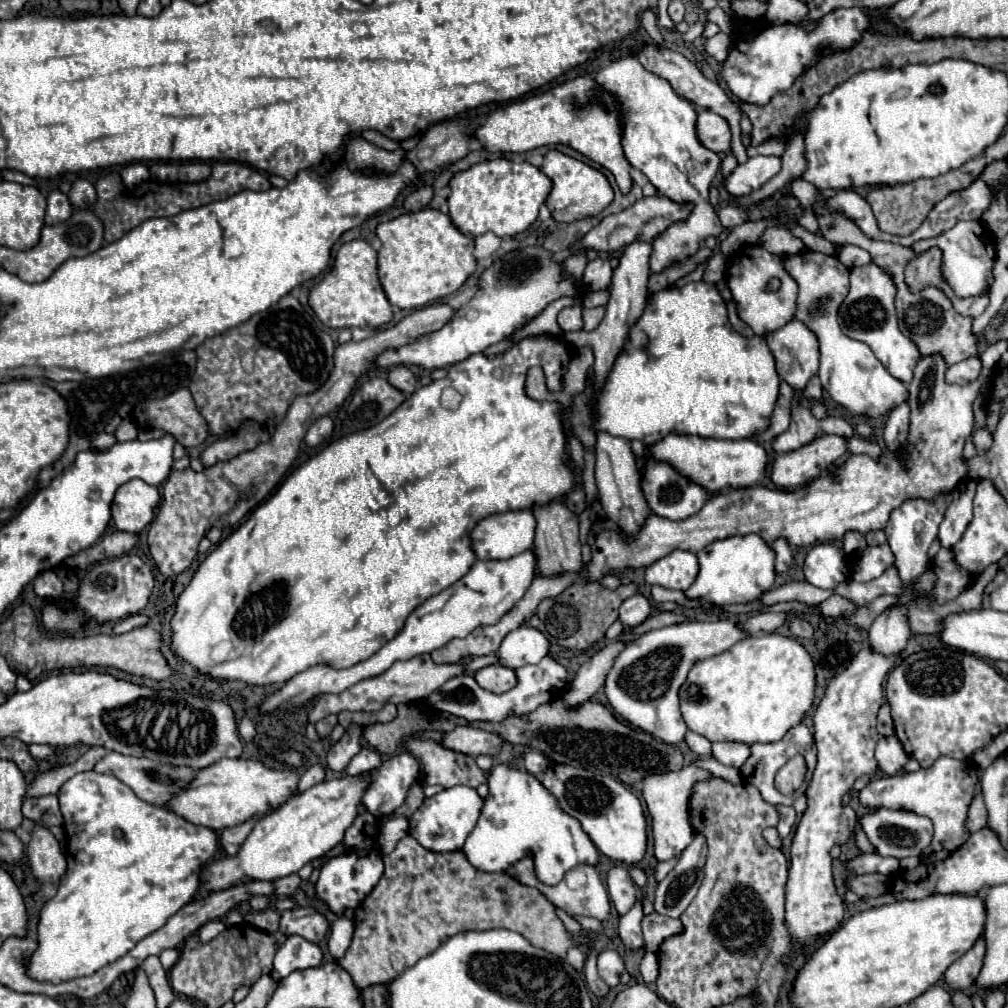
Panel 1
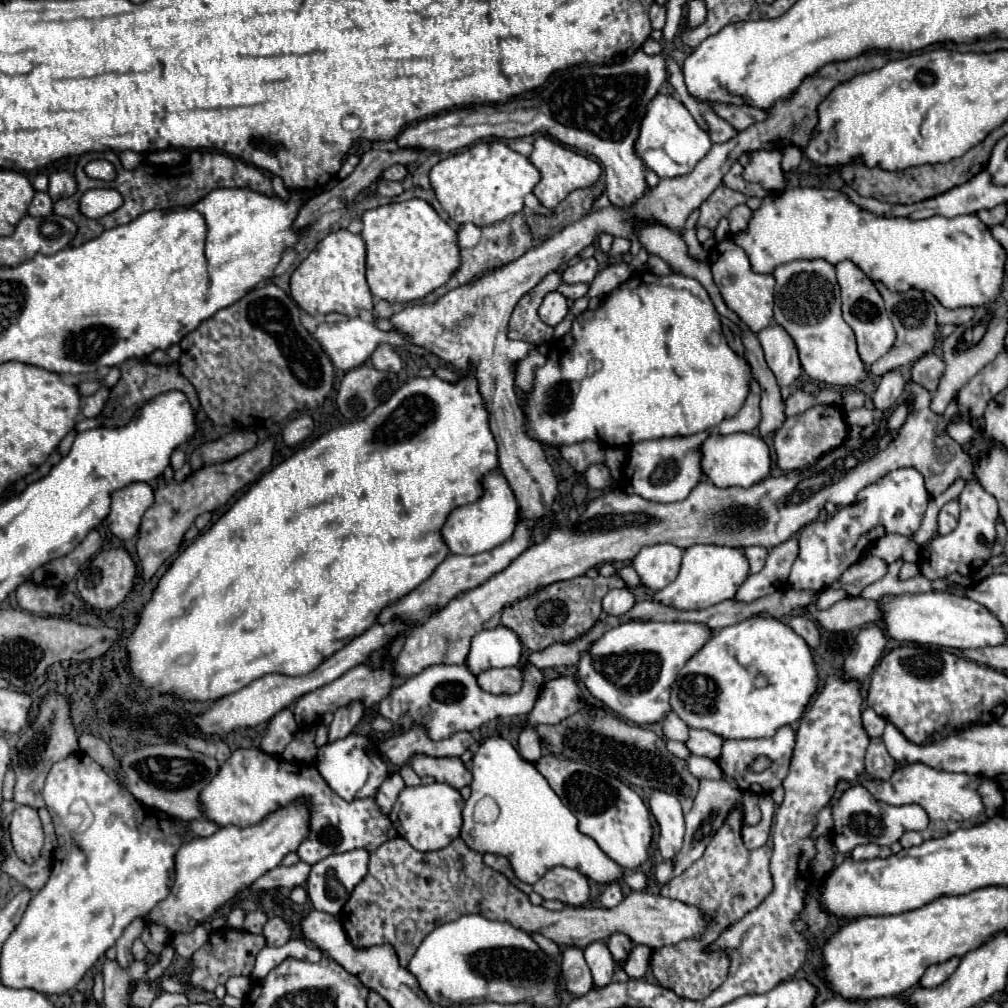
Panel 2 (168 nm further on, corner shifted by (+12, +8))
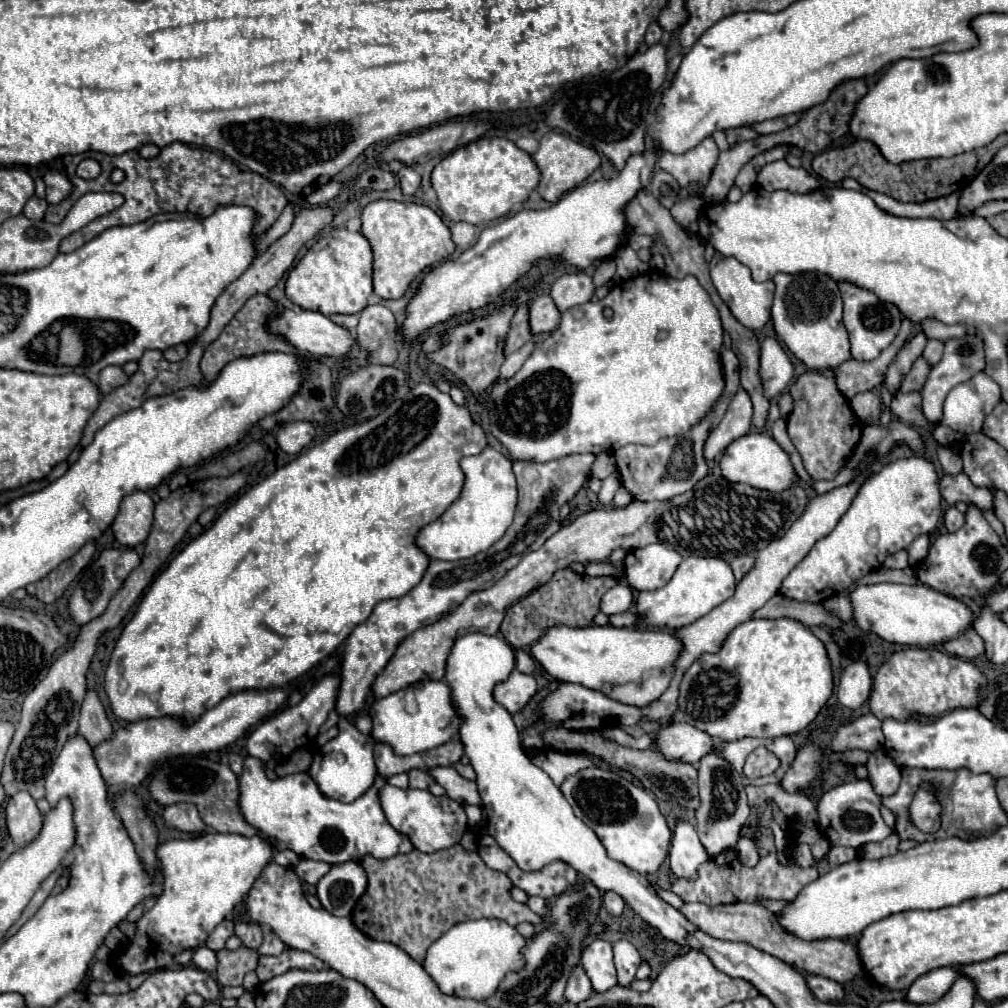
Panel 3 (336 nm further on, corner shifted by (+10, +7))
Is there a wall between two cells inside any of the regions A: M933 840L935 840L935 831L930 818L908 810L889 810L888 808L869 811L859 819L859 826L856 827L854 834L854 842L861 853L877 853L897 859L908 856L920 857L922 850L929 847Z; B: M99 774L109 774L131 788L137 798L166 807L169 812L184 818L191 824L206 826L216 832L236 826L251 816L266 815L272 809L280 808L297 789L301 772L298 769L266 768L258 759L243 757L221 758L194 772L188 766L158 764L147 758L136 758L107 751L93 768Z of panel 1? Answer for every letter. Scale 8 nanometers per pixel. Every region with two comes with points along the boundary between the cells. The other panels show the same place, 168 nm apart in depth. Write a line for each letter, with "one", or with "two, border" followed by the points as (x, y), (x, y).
A: two, border (859, 825), (868, 839), (876, 852)
B: two, border (195, 772), (192, 778), (167, 801), (166, 805)

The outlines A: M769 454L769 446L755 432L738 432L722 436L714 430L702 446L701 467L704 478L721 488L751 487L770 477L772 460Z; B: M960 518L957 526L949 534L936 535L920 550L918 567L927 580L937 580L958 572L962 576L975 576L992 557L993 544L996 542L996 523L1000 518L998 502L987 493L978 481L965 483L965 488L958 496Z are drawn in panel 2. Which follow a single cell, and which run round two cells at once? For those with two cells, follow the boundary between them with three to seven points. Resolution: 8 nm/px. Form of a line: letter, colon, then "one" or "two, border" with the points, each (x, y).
A: one
B: one

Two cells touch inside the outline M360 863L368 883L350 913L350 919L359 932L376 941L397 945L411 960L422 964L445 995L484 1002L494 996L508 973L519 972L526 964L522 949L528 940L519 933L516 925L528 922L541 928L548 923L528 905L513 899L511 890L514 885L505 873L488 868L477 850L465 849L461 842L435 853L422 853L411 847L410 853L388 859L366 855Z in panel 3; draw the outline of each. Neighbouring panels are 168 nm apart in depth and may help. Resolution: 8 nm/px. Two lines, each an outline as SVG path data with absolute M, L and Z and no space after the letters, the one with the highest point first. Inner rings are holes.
M461 842L449 849L435 851L435 853L422 853L411 847L410 853L394 855L388 859L378 859L373 855L366 855L360 863L367 874L368 883L363 895L350 913L350 919L353 920L359 932L363 932L364 935L376 939L376 941L397 945L411 957L411 960L420 964L423 964L427 949L431 944L451 929L451 926L462 921L497 918L512 927L528 922L537 928L545 927L548 923L547 919L534 913L528 905L518 903L513 899L511 890L514 885L505 873L488 868L477 854L477 850L465 849Z
M497 918L462 921L431 944L422 966L445 995L485 1002L494 996L508 973L525 967L522 949L527 942L516 927Z

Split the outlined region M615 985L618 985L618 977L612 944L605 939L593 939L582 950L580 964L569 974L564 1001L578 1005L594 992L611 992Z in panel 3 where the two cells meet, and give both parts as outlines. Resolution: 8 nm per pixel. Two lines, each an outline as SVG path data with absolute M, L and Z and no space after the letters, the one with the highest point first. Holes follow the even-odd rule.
M593 939L582 950L580 965L585 968L594 992L611 992L618 985L612 944L605 939Z
M580 964L575 965L569 974L564 990L564 1001L578 1005L593 994L594 989L589 976L585 973L585 968Z

